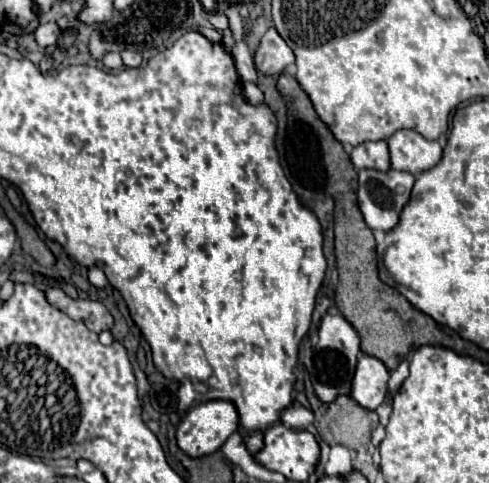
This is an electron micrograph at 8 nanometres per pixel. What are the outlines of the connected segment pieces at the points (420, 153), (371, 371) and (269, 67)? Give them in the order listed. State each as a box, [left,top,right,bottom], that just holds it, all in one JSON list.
[[387,130,443,176],[351,356,387,410],[253,28,295,76]]

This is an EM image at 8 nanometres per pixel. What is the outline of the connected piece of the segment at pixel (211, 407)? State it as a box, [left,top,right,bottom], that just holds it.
[177,400,239,458]

